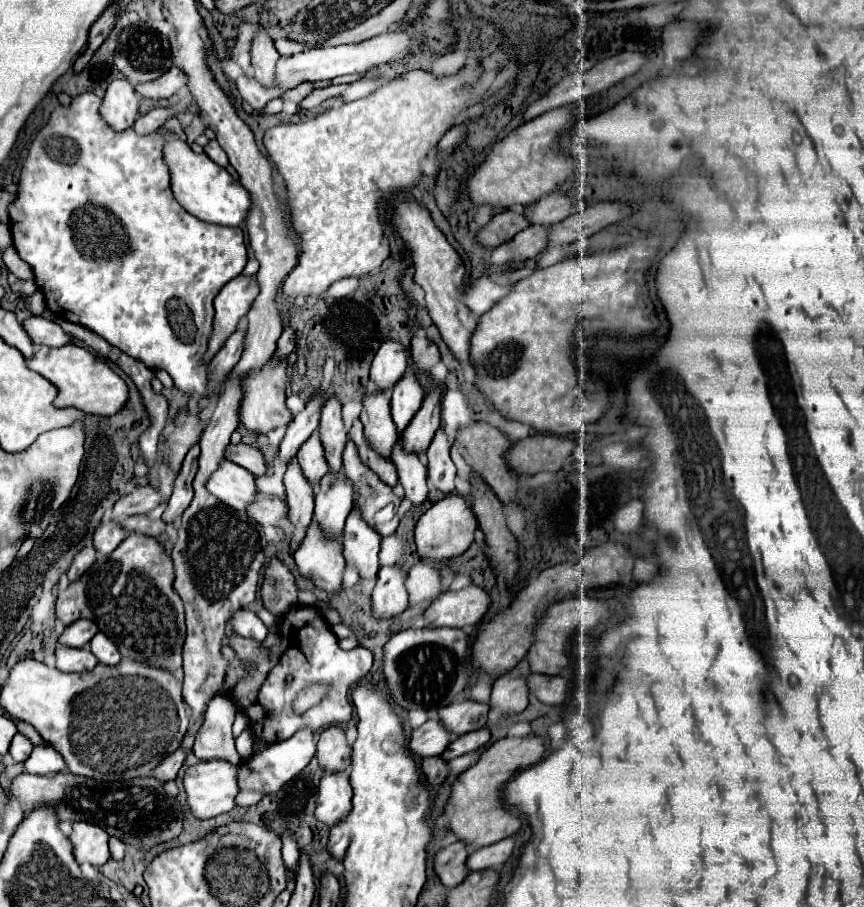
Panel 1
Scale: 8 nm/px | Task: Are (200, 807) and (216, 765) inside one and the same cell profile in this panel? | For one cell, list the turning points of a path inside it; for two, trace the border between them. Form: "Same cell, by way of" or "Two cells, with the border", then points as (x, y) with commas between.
Same cell, by way of (202, 805)

